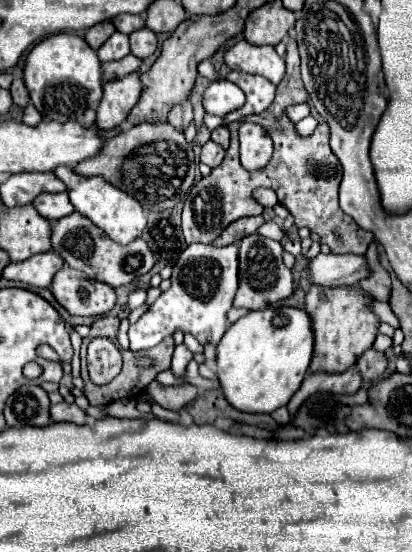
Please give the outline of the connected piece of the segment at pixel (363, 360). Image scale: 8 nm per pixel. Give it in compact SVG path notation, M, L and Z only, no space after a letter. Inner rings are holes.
M370 348L368 352L364 352L358 362L356 362L356 368L362 376L362 386L368 388L374 380L378 380L384 370L386 370L386 356L382 352L376 352L374 348Z

